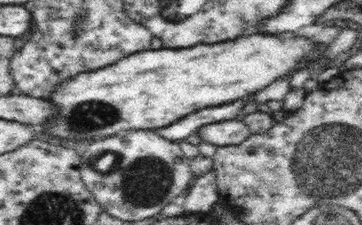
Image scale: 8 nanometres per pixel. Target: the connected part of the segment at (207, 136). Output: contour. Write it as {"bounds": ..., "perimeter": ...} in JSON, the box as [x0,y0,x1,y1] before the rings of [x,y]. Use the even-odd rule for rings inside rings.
{"bounds":[194,120,250,147],"perimeter":[[[224,120],[218,123],[204,125],[194,133],[201,135],[202,142],[208,142],[218,147],[239,145],[250,137],[250,128],[242,120]]]}

